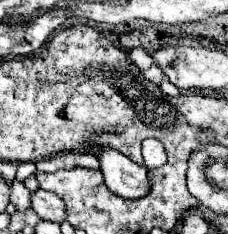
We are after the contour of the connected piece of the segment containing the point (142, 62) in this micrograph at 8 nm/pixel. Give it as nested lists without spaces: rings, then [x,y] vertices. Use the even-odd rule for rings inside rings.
[[[138,47],[138,49],[132,49],[132,51],[128,53],[128,59],[130,59],[130,61],[132,61],[140,71],[150,69],[150,67],[152,67],[152,63],[154,63],[154,61],[152,61],[152,57],[150,57],[144,49],[140,49],[140,47]]]

